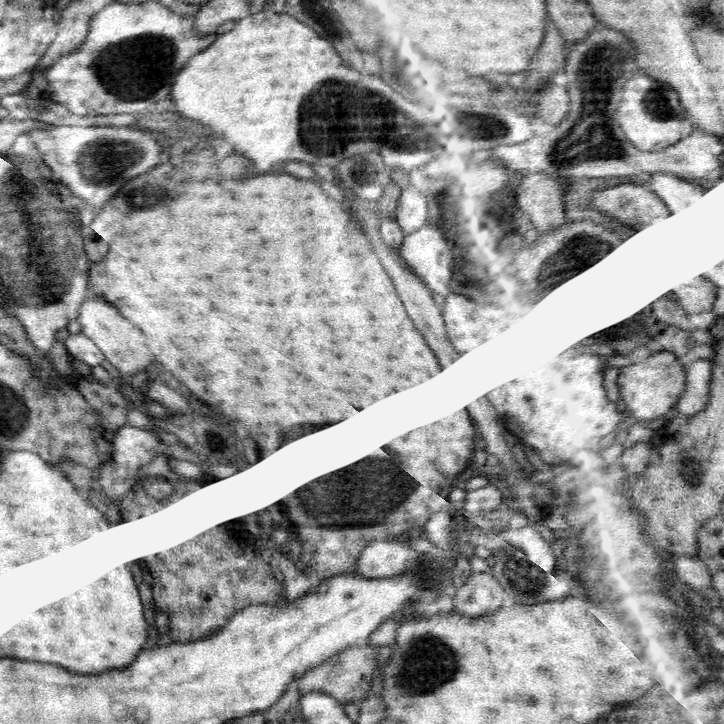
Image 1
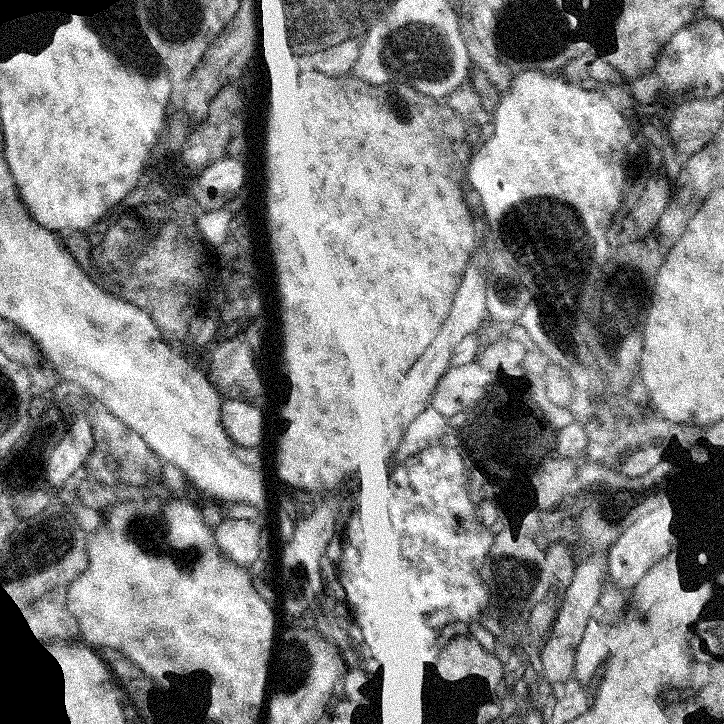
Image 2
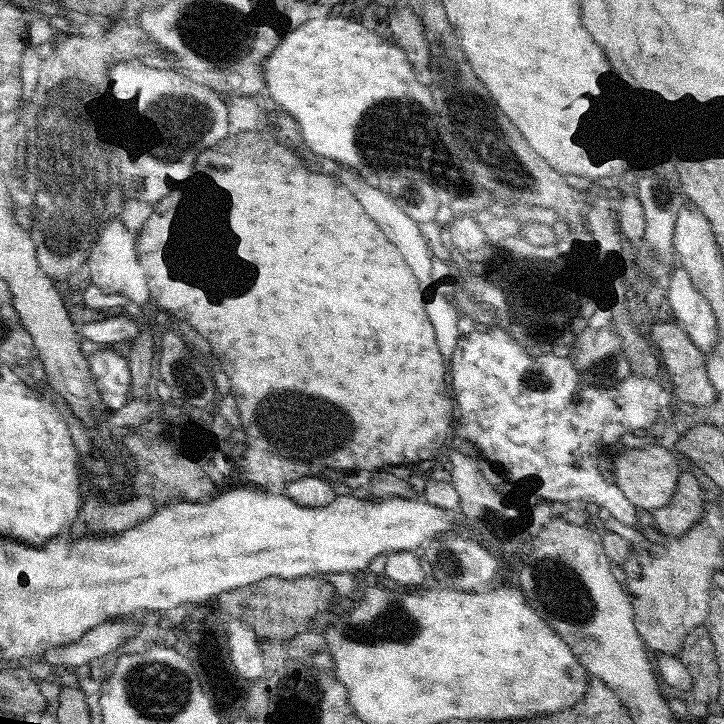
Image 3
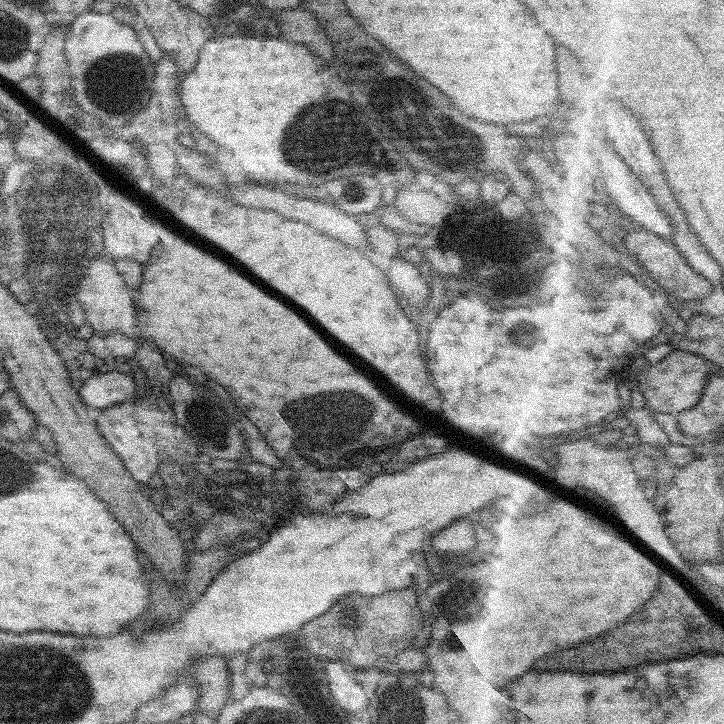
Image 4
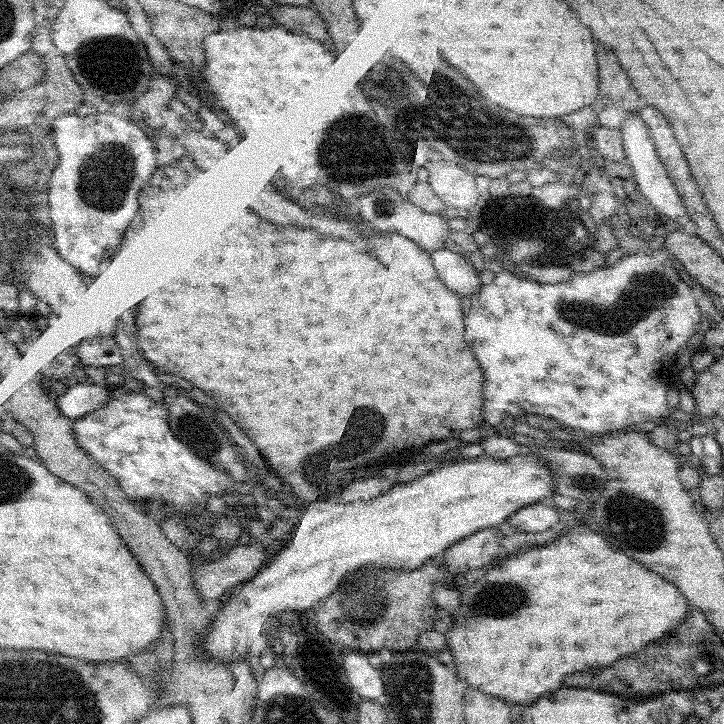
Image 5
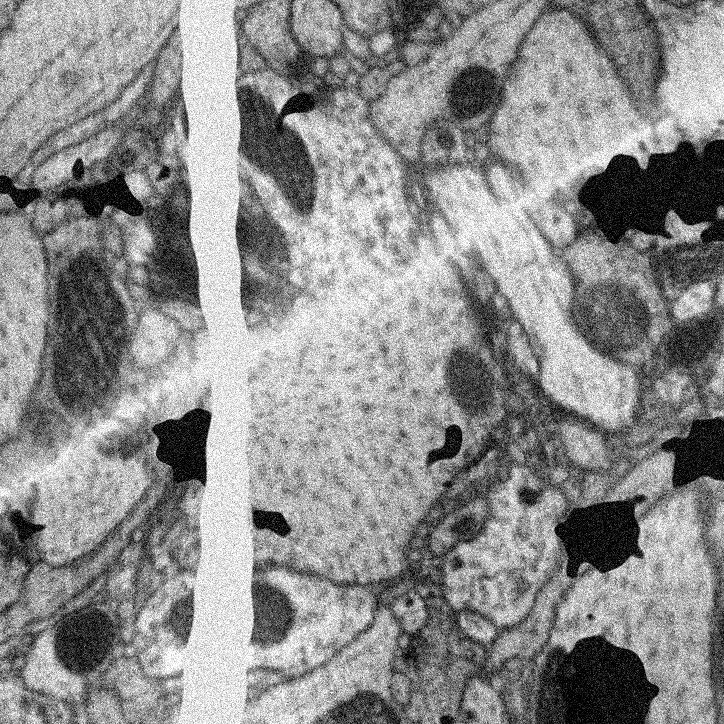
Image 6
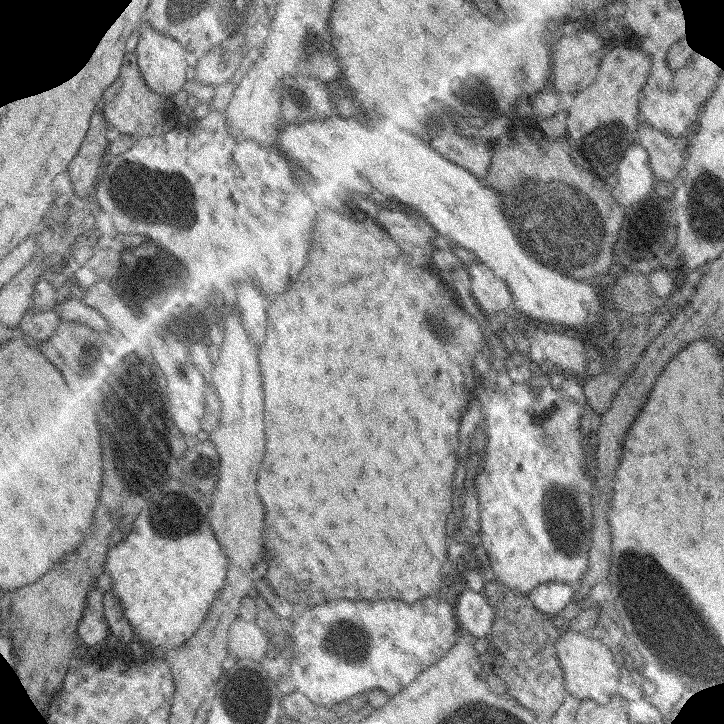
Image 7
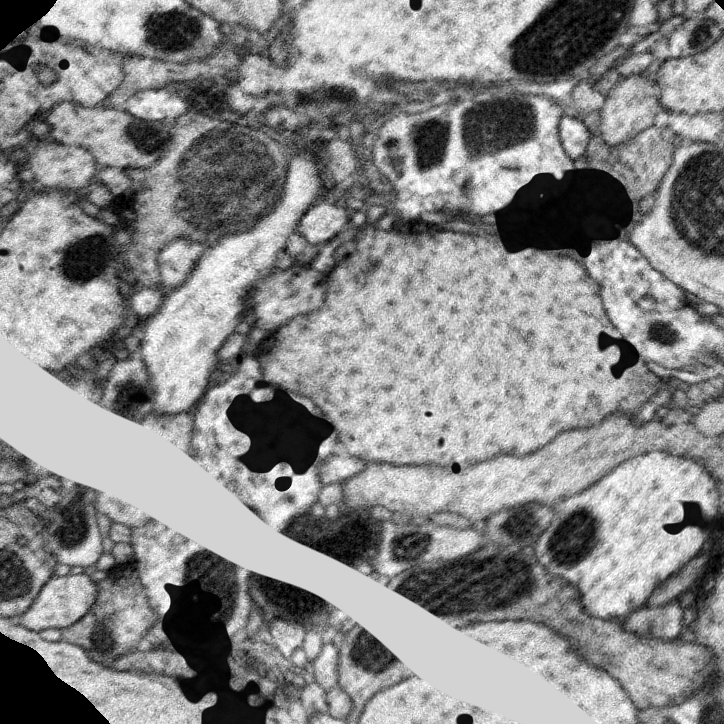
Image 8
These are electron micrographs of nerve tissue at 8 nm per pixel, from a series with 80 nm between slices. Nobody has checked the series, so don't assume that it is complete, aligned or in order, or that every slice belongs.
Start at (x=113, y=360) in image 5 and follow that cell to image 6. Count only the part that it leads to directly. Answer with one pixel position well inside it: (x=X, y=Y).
(x=411, y=610)

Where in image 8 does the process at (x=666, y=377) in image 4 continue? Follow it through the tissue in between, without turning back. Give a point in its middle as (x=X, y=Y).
(x=62, y=602)

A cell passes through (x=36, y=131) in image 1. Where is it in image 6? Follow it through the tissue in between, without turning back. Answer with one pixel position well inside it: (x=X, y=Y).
(x=182, y=624)

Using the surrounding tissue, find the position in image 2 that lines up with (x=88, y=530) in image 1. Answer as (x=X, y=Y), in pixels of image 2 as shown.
(x=108, y=168)

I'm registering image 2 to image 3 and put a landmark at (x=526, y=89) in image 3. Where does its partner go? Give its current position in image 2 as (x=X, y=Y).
(x=688, y=320)

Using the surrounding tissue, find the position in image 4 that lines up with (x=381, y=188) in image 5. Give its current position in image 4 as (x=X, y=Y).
(x=355, y=167)

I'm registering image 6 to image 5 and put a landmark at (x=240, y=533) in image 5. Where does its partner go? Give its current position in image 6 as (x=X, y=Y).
(x=562, y=461)

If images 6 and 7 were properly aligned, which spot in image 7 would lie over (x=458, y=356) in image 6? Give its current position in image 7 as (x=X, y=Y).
(x=426, y=309)

